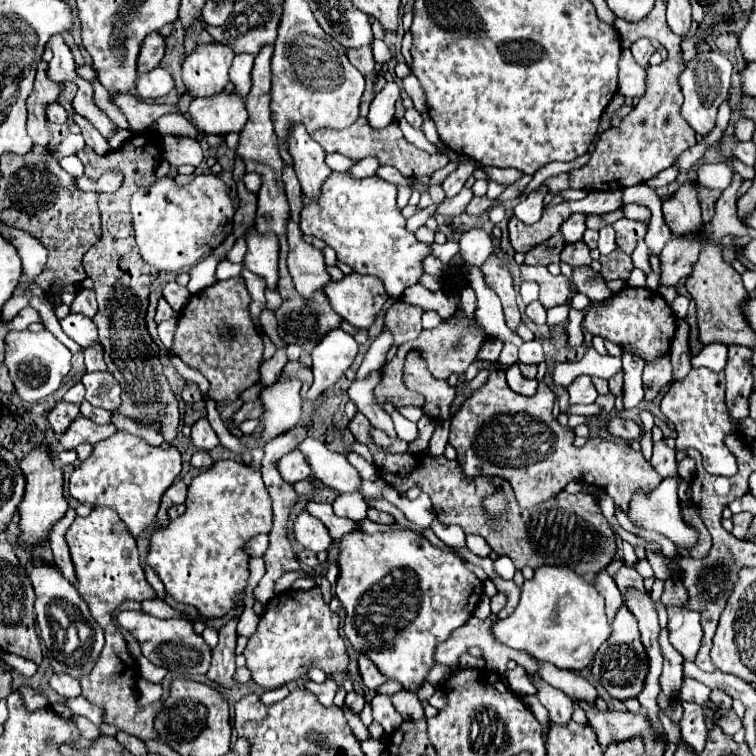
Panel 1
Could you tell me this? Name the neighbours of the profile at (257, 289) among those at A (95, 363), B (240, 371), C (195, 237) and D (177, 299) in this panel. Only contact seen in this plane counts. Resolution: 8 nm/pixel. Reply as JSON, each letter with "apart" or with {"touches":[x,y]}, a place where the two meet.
{"A":"apart","B":{"touches":[250,301]},"C":"apart","D":"apart"}

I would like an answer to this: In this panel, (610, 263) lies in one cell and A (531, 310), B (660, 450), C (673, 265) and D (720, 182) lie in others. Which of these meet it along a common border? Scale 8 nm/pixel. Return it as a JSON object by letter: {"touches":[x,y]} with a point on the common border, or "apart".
{"A":"apart","B":"apart","C":"apart","D":"apart"}

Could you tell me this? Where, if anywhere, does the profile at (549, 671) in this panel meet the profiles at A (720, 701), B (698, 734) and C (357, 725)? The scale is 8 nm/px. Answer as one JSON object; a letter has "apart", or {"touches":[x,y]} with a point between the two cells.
{"A":"apart","B":"apart","C":"apart"}

